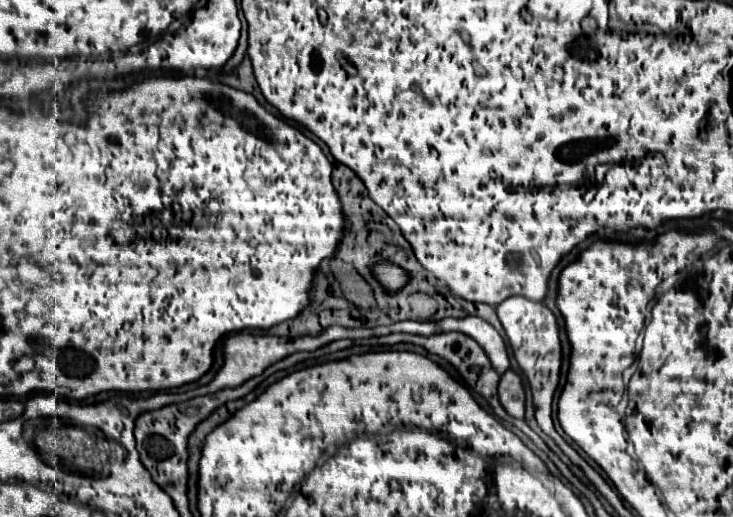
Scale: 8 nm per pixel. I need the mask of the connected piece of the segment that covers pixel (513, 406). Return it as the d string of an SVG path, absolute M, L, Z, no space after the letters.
M507 369L501 375L499 401L509 415L523 419L523 415L525 415L525 391L523 391L521 377L513 369Z

